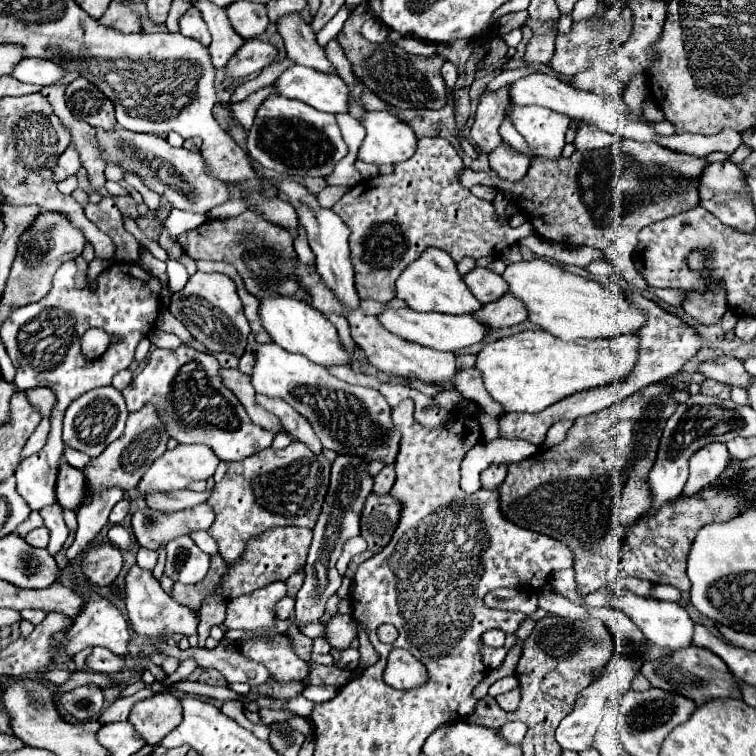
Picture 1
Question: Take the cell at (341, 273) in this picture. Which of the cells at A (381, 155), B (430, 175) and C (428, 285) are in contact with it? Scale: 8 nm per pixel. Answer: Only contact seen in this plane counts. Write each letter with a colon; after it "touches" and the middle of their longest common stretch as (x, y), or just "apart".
A: apart
B: touches (349, 250)
C: apart

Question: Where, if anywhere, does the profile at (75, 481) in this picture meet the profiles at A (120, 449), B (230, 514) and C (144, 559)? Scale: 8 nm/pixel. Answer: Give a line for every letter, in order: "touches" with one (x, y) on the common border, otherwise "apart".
A: touches (83, 487)
B: apart
C: apart

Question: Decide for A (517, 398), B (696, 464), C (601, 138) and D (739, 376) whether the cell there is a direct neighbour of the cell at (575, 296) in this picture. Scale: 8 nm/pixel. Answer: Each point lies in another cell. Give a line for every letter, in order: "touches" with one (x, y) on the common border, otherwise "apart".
A: touches (586, 337)
B: apart
C: apart
D: apart

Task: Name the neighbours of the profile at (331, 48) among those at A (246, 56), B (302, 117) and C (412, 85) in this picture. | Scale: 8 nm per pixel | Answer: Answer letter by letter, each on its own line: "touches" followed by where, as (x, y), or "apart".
A: apart
B: apart
C: touches (346, 58)

